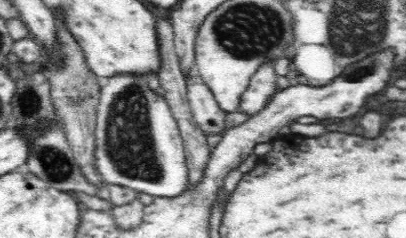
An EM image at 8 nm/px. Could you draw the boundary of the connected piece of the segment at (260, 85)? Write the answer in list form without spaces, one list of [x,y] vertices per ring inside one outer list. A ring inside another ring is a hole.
[[[268,62],[260,66],[251,76],[248,88],[240,95],[237,112],[252,116],[262,110],[276,92],[278,75],[274,71],[274,64]]]

